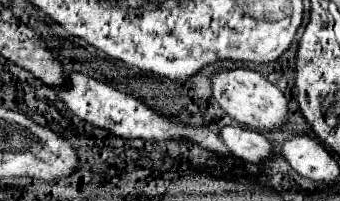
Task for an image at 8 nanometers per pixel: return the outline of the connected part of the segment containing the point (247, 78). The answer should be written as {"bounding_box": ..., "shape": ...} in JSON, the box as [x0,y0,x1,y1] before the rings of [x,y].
{"bounding_box":[211,68,287,132],"shape":[[[221,68],[211,76],[211,92],[213,92],[215,102],[221,106],[221,110],[227,116],[231,116],[239,124],[251,126],[259,132],[269,130],[269,128],[279,128],[287,120],[287,100],[283,96],[283,92],[255,70]]]}

